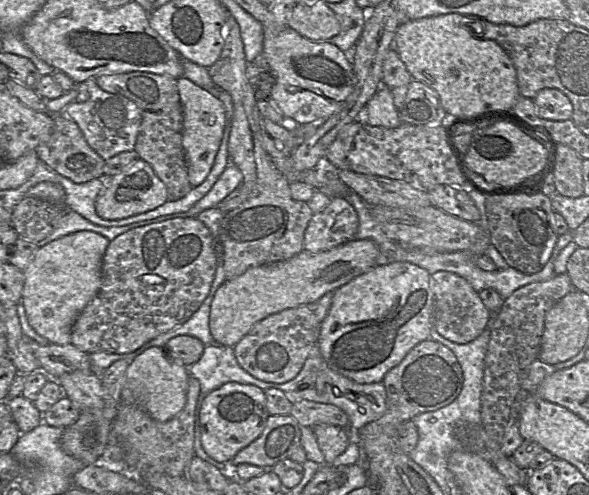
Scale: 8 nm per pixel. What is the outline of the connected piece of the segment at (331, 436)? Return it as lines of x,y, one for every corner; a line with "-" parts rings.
320,424
312,428
325,465
331,465
340,456
352,441
349,430
338,426

